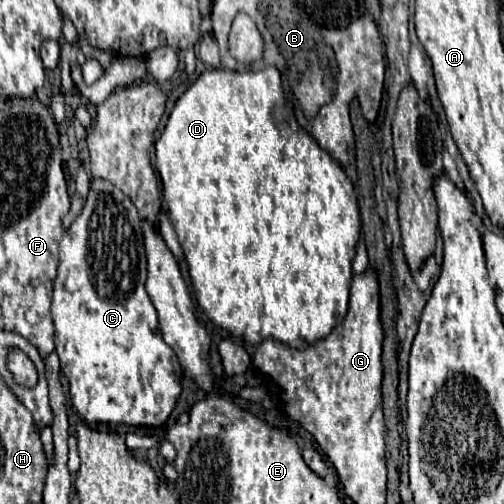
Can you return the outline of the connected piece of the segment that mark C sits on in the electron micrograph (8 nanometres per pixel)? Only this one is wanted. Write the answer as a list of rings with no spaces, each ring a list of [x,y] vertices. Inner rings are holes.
[[[92,179],[82,213],[70,229],[66,229],[60,241],[58,275],[54,279],[52,295],[52,319],[56,327],[56,353],[60,357],[60,369],[70,383],[72,405],[88,425],[122,423],[134,427],[160,427],[174,411],[174,401],[182,391],[182,369],[176,355],[162,339],[156,309],[144,289],[144,283],[146,253],[138,211],[130,197],[126,197],[110,181]]]

